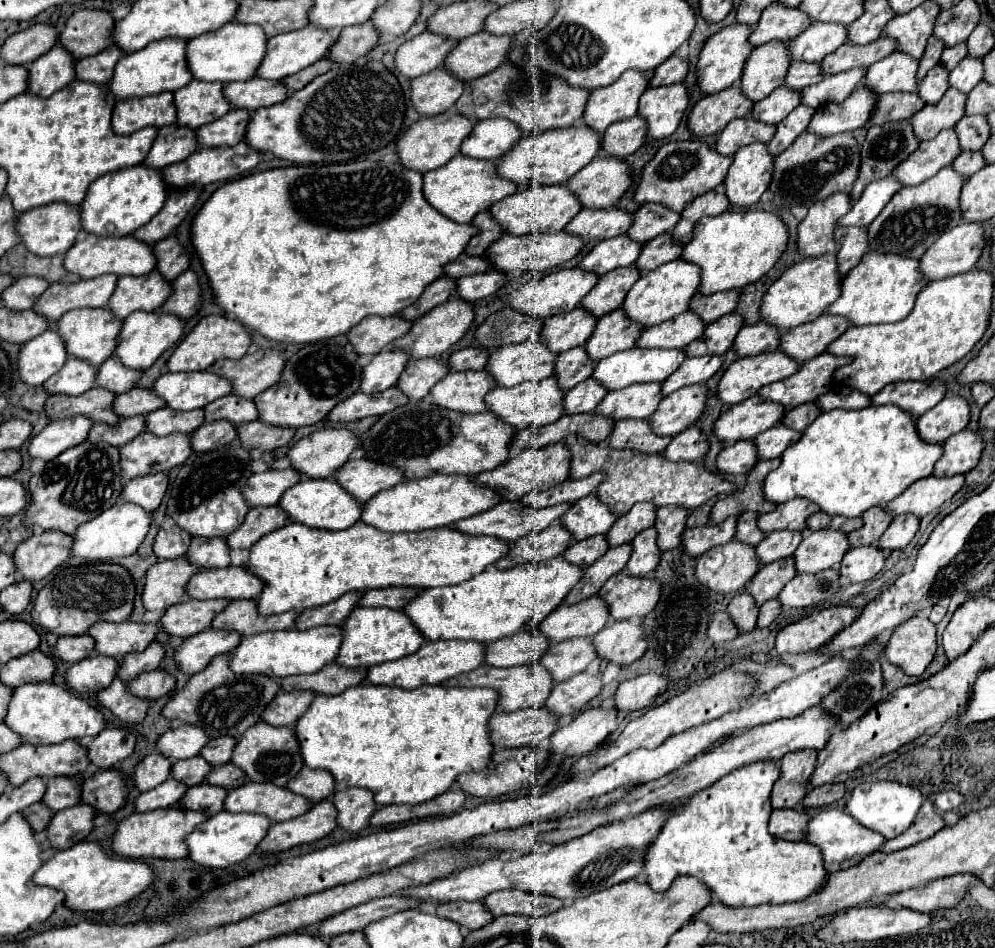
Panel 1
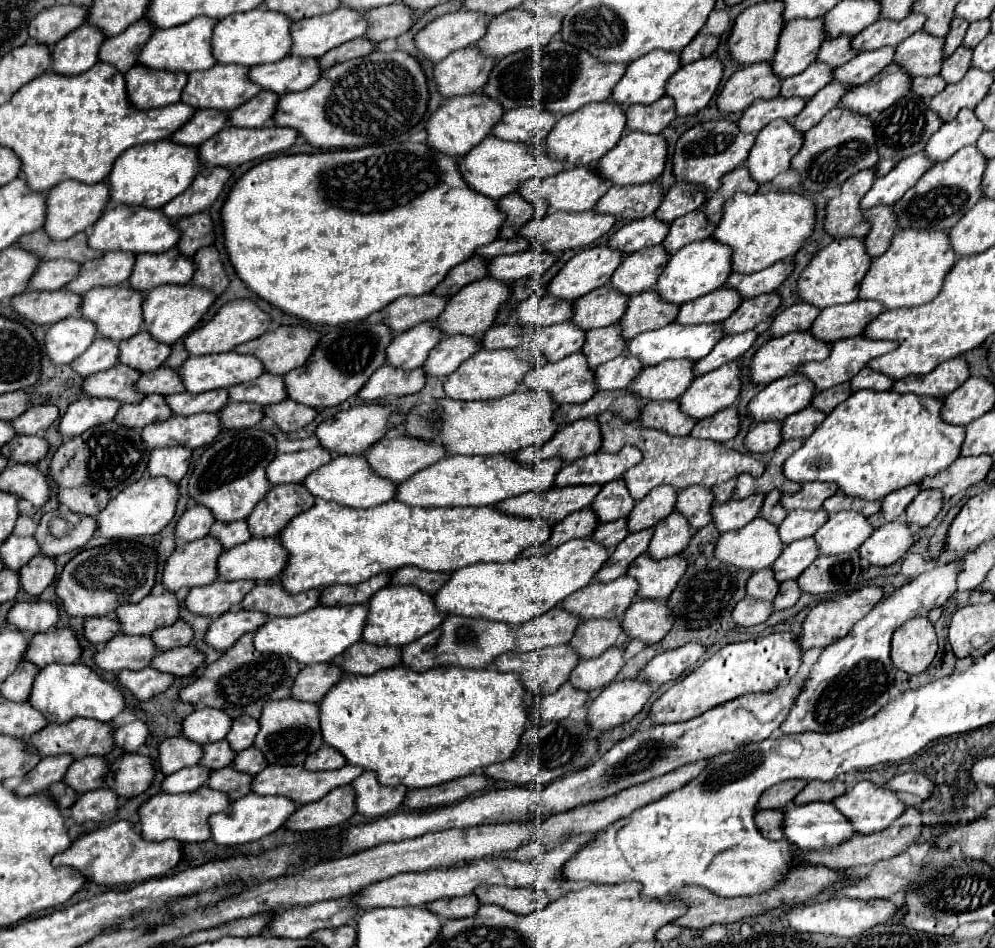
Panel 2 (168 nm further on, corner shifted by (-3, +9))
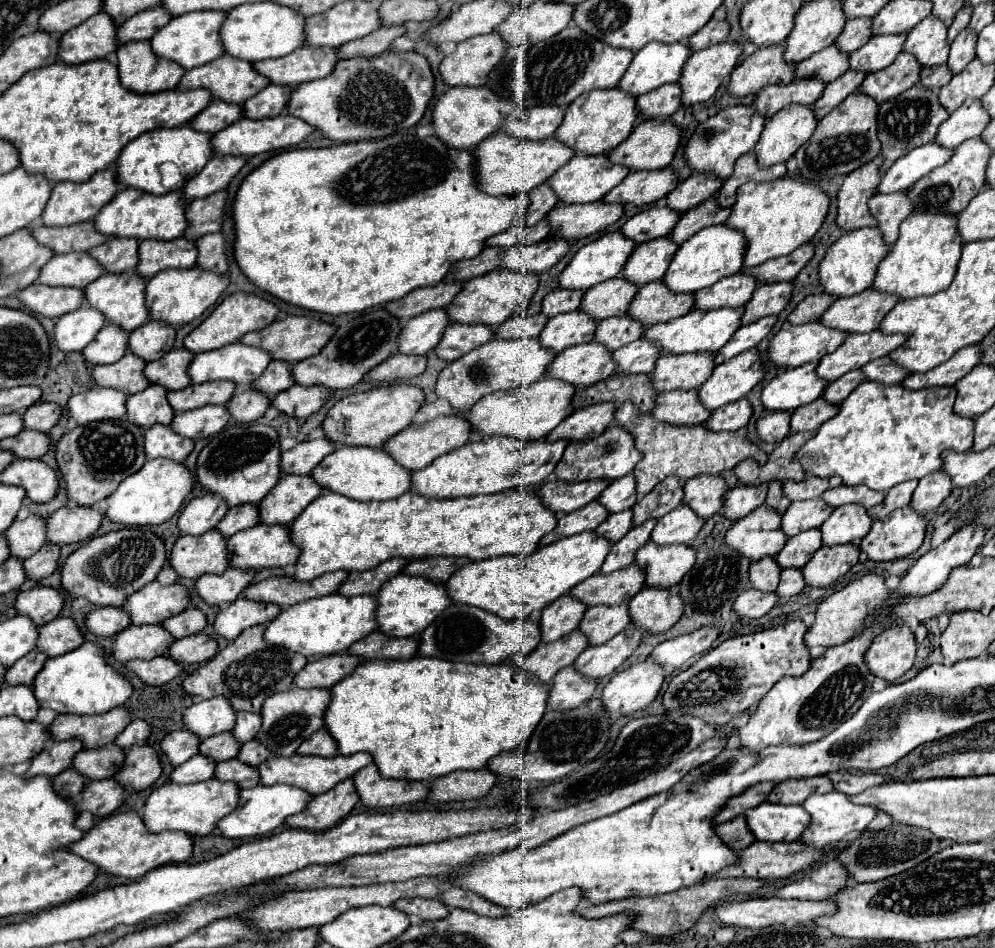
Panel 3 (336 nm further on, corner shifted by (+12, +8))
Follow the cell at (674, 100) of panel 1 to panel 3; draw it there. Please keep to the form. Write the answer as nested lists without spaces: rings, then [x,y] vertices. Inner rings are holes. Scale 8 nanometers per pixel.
[[[722,41],[702,51],[694,51],[688,59],[680,85],[682,85],[682,103],[694,105],[708,101],[716,89],[730,77],[744,47],[740,43]]]

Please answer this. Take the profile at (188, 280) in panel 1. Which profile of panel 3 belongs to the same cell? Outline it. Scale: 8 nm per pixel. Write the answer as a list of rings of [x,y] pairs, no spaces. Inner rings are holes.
[[[208,233],[196,241],[198,245],[198,267],[208,271],[226,273],[228,271],[228,253],[226,253],[226,237],[222,233]]]

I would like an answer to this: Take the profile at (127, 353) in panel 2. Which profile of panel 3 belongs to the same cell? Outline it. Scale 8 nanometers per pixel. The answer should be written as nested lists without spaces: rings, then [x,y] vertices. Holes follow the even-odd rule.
[[[148,321],[130,333],[130,351],[146,361],[156,361],[174,349],[176,327],[160,321]]]

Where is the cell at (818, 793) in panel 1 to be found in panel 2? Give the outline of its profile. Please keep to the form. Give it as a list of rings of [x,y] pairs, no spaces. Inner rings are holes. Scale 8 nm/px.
[[[811,780],[797,796],[795,804],[809,804],[809,802],[831,802],[833,798],[845,794],[845,784],[841,780]]]

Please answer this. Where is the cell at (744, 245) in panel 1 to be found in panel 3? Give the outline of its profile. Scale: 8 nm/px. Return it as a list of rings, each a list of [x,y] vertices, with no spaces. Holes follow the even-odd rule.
[[[780,177],[766,183],[746,183],[740,187],[732,215],[726,225],[746,235],[744,267],[756,267],[768,259],[782,257],[808,243],[822,227],[830,209],[830,197],[820,187],[804,179]]]

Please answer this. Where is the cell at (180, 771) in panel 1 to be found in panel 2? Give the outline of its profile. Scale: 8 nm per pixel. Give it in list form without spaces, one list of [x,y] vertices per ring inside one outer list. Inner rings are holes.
[[[223,740],[223,742],[213,742],[211,746],[203,746],[203,756],[199,764],[207,766],[209,770],[219,770],[219,768],[229,766],[233,758],[235,758],[235,752]]]

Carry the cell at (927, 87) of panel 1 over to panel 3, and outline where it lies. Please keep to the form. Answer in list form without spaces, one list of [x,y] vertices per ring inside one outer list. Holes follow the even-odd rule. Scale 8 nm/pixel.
[[[964,29],[950,47],[948,67],[952,67],[952,73],[960,73],[974,57],[976,57],[976,41],[978,33],[972,33],[970,29]]]

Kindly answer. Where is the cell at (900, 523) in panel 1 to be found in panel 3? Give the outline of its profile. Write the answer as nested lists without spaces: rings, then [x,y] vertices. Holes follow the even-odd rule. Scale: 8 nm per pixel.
[[[936,471],[932,475],[926,475],[920,479],[918,489],[912,497],[912,507],[920,513],[936,509],[948,495],[952,493],[952,481],[944,471]]]

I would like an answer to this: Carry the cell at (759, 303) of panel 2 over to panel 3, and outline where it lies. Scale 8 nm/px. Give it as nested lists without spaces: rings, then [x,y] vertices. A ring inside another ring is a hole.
[[[780,281],[780,283],[764,283],[760,285],[752,299],[746,303],[746,313],[744,313],[744,323],[752,323],[760,317],[768,315],[778,315],[792,297],[794,285],[790,281]]]

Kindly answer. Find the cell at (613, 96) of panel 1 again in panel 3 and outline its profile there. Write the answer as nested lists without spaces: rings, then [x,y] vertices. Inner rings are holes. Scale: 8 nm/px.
[[[648,43],[648,47],[634,55],[632,65],[620,81],[620,89],[644,95],[660,85],[676,83],[690,55],[692,51],[686,43]]]

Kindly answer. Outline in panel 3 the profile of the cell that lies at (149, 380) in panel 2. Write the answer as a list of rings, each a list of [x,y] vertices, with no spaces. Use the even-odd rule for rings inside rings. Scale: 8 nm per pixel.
[[[172,349],[168,355],[164,355],[158,361],[150,361],[146,365],[146,377],[156,383],[166,387],[168,391],[174,389],[184,389],[190,385],[190,375],[188,367],[194,359],[194,353],[188,349]]]

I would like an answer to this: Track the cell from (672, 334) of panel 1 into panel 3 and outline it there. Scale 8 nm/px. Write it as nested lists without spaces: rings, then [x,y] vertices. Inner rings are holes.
[[[736,273],[720,279],[714,287],[696,291],[696,309],[720,309],[720,307],[742,307],[750,301],[758,281],[754,275]]]

